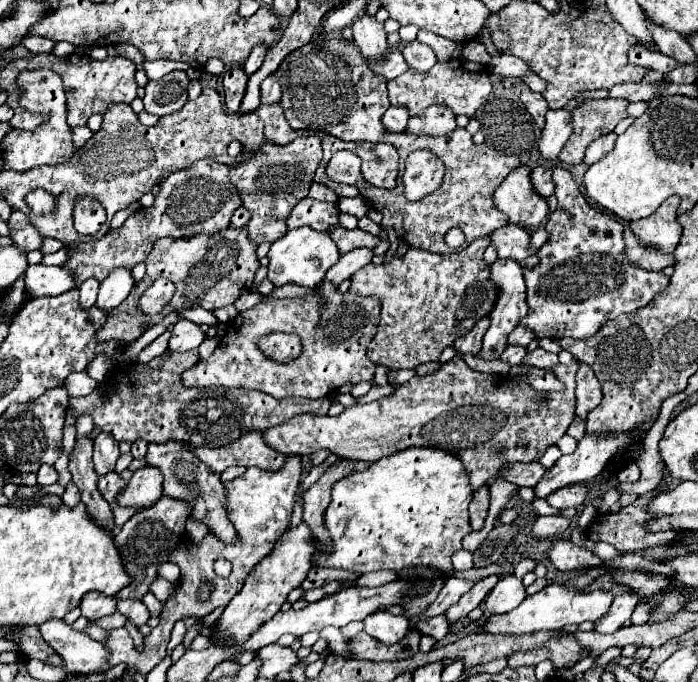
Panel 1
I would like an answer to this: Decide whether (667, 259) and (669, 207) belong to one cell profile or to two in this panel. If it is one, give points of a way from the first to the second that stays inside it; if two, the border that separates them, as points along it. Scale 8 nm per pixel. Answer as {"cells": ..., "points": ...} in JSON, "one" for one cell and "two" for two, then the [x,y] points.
{"cells":"two","points":[[629,224],[630,228],[636,233],[636,236],[639,237],[639,241],[643,245],[652,245],[654,248],[660,249],[660,252],[674,254]]}

